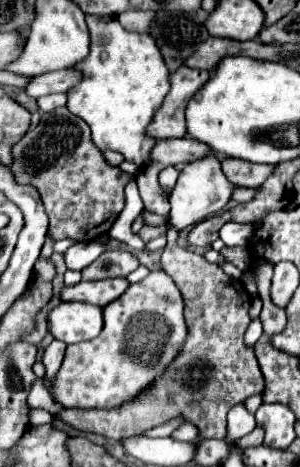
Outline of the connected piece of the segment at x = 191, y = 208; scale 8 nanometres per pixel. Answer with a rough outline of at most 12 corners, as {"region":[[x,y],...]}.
{"region":[[214,156],[190,162],[170,192],[184,230],[226,208],[236,184]]}

